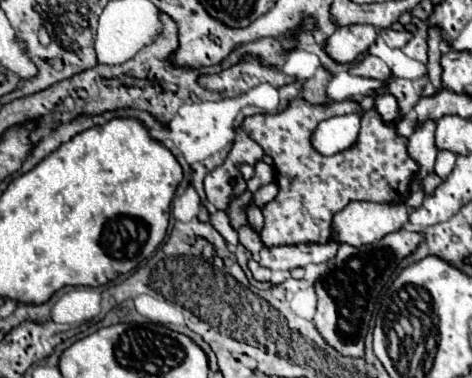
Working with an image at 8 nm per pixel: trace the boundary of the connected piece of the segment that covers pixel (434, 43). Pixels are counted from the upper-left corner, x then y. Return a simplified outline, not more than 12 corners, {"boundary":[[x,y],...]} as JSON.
{"boundary":[[440,30],[428,34],[428,78],[436,90],[440,82],[440,56],[448,46]]}

